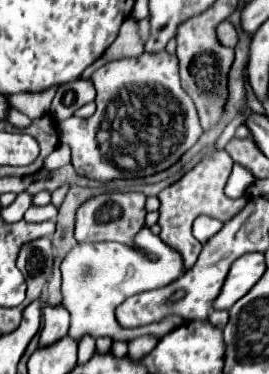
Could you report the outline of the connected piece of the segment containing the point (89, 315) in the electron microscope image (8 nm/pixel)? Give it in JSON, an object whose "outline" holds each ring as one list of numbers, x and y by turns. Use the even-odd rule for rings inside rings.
{"outline":[[149,228,137,232,133,242,135,242,133,248,125,248,125,244,117,244,117,242,77,244,61,262,63,306,71,314,69,334,73,338,81,340,83,334,91,334,95,338,111,336,113,340,127,340,127,342,143,334,155,334,161,338,183,324,179,316,169,316,161,322,145,324,141,328,123,328,115,320,117,304,125,302,129,296,137,292,165,286,185,272,181,264,181,256,173,248,169,248,159,236,155,236],[149,254,155,254,157,260,149,260]]}

